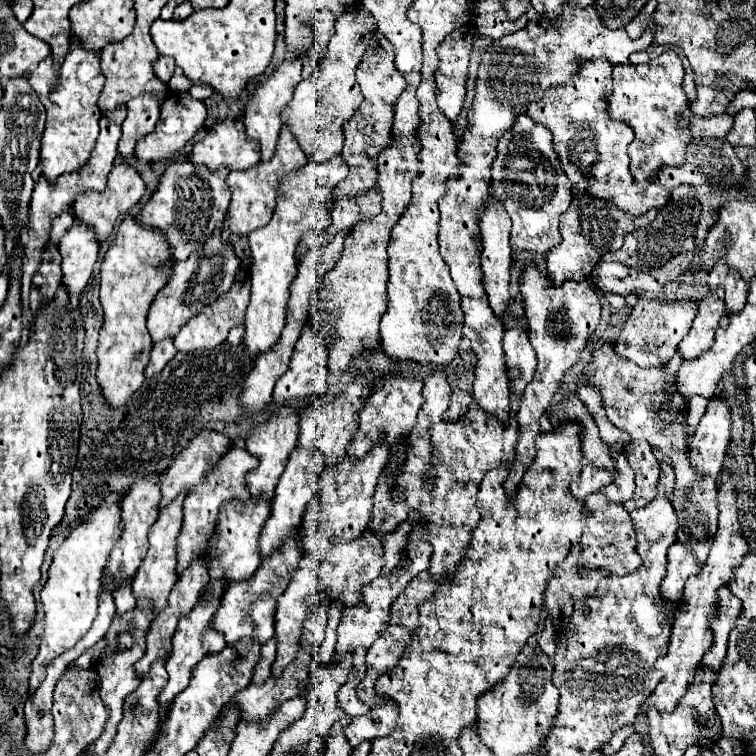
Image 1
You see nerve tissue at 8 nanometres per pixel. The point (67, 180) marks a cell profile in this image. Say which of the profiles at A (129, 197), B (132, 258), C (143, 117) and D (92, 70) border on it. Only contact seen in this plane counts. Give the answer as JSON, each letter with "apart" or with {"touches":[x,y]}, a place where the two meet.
{"A":{"touches":[94,189]},"B":"apart","C":{"touches":[121,128]},"D":{"touches":[83,164]}}

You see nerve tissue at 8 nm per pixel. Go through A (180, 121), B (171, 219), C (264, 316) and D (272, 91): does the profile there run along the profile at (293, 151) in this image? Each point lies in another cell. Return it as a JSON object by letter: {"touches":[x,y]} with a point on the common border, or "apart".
{"A":"apart","B":{"touches":[229,191]},"C":{"touches":[276,197]},"D":{"touches":[275,145]}}

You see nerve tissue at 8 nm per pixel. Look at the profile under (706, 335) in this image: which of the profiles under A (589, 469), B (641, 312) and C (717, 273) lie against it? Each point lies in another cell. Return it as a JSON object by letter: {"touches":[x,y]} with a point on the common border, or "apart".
{"A":"apart","B":{"touches":[690,326]},"C":{"touches":[721,297]}}

